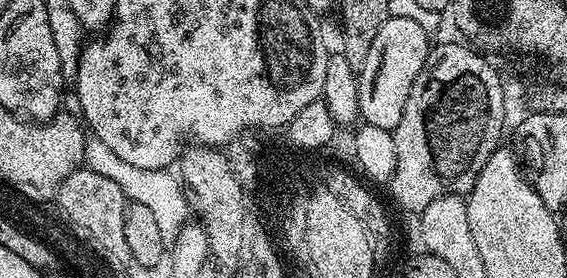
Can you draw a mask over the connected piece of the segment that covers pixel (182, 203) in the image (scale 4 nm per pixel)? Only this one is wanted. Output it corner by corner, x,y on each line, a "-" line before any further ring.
90,138
85,145
84,164
93,172
100,173
103,177
110,177
111,181
119,185
125,197
130,202
144,205
154,215
158,224
159,233
166,243
173,242
181,228
184,226
189,214
188,199
185,197
184,186
178,176
170,170
138,169
127,161
120,160
107,145
98,139

